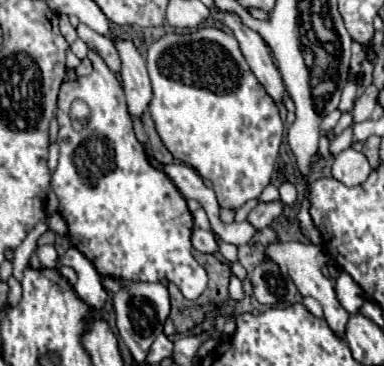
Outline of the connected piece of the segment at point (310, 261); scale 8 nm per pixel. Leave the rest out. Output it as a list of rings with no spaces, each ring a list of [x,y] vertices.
[[[279,241],[279,243],[269,243],[265,247],[265,257],[269,261],[277,263],[281,267],[281,271],[285,271],[293,279],[293,283],[297,285],[297,289],[299,289],[299,293],[303,297],[317,299],[323,305],[325,319],[327,319],[329,327],[333,329],[333,333],[339,335],[339,337],[345,337],[345,325],[347,325],[349,313],[337,301],[333,281],[327,279],[322,273],[322,268],[330,261],[324,247],[322,245],[313,245],[312,243],[283,243],[283,241]]]

